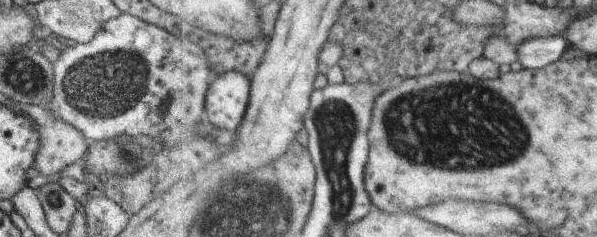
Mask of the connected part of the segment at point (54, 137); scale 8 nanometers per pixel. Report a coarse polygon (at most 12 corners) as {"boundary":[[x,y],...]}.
{"boundary":[[40,105],[40,136],[32,162],[42,176],[80,163],[90,141]]}

